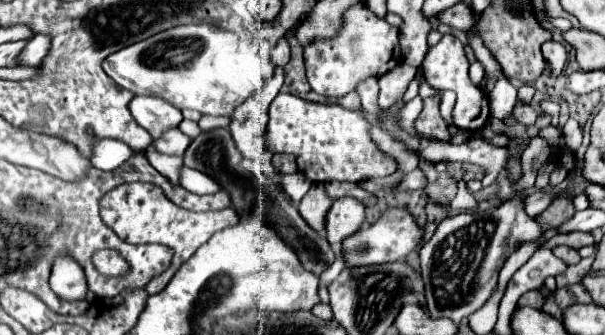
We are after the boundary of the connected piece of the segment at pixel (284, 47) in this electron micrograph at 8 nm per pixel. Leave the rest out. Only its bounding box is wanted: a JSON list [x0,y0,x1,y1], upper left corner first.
[272,37,290,65]

